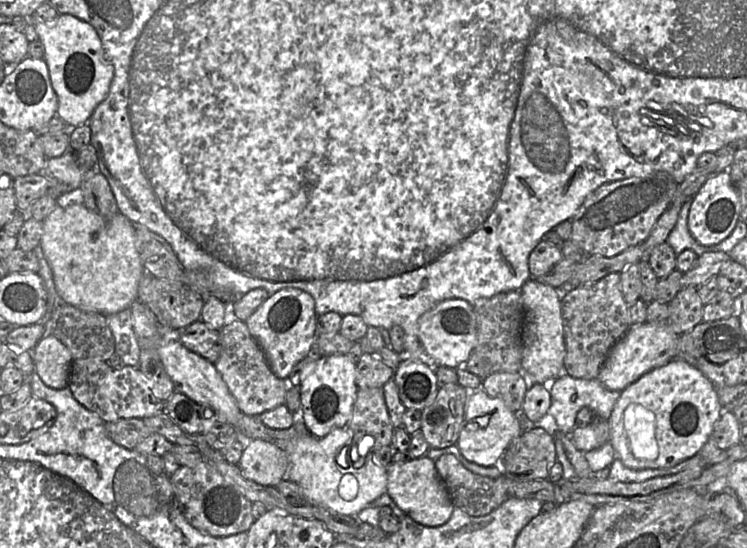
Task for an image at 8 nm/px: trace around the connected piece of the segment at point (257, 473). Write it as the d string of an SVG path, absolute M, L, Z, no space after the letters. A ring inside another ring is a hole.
M248 440L238 464L242 475L262 486L277 487L287 479L286 453L272 442Z

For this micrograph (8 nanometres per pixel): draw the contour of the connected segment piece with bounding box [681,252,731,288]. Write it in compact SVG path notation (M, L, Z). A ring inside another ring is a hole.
M708 252L700 255L694 265L683 274L682 288L699 288L708 280L716 277L723 265L731 260L726 252Z

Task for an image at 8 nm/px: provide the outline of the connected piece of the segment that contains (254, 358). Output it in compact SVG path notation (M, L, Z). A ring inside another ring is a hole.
M231 311L228 313L227 324L219 332L221 354L214 365L241 413L259 416L284 405L289 385L286 380L273 374L262 349L251 336L246 324L234 318Z

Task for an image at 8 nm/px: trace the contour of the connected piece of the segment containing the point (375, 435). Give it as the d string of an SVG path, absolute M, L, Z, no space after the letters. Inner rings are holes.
M383 388L358 390L348 428L373 438L370 453L382 447L394 447L394 429L384 399Z

